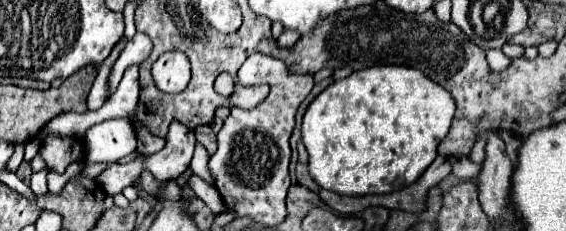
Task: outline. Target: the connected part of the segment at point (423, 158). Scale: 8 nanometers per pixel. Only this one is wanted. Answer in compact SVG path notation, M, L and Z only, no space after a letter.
M380 65L354 71L328 85L306 109L302 119L302 141L308 149L310 175L322 189L340 195L382 195L414 183L436 157L438 143L448 135L456 103L452 95L422 75L402 65Z

